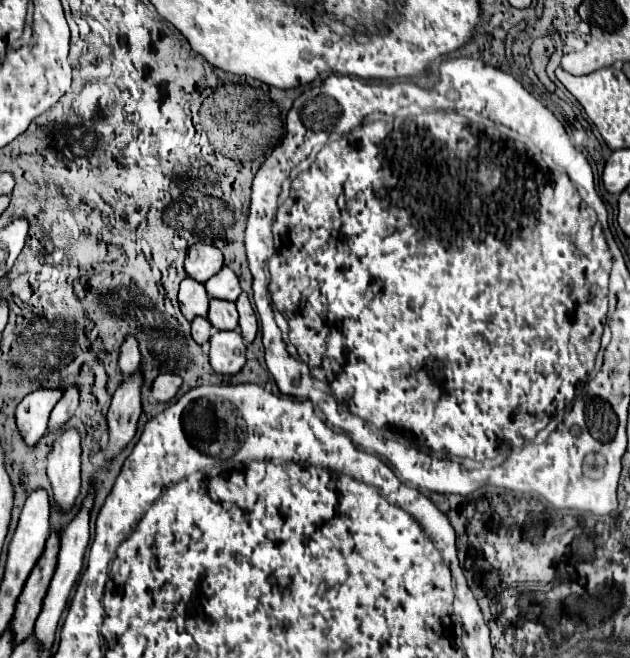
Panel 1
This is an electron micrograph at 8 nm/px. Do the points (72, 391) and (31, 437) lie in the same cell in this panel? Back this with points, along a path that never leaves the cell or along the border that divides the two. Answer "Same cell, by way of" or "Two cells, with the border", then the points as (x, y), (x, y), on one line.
Two cells, with the border (48, 429), (48, 422), (53, 407), (56, 406), (58, 400), (63, 396), (65, 389)

